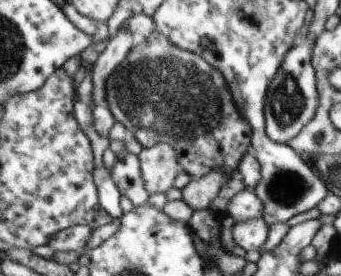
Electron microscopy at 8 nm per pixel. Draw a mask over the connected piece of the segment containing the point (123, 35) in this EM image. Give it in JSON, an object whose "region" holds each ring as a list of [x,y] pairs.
{"region":[[[122,26],[111,40],[108,40],[105,50],[98,54],[95,64],[92,65],[93,93],[91,96],[94,106],[107,104],[107,78],[132,49],[133,35]]]}

